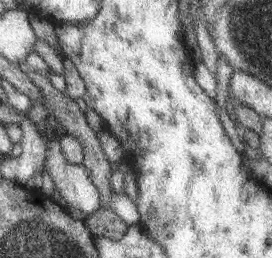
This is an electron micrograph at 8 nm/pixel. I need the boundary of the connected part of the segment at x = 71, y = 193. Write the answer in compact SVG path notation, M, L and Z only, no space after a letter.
M57 140L46 144L44 170L69 207L81 210L85 216L102 207L100 192L91 180L89 170L83 165L69 163Z

